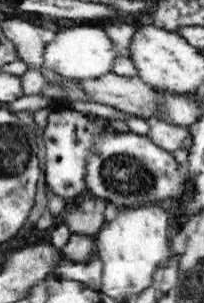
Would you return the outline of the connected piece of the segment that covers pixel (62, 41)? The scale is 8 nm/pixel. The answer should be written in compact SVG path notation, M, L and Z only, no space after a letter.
M87 22L69 24L56 33L54 41L44 47L42 60L44 67L60 76L68 79L91 79L110 72L116 54L112 41L103 29Z

